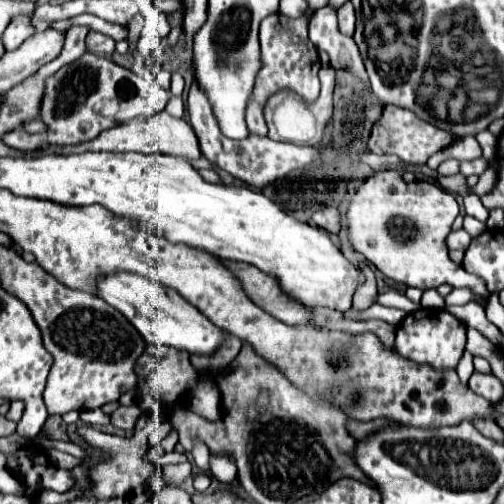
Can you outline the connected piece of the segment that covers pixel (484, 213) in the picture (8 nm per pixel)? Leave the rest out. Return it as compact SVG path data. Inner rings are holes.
M477 194L465 196L465 198L463 198L463 206L465 206L465 212L467 212L469 216L473 216L473 218L477 218L477 220L481 220L481 222L487 222L489 210L481 204L481 200L479 200Z

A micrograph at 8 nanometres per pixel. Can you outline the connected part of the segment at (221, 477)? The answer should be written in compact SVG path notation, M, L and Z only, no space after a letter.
M211 456L211 472L213 472L217 482L231 484L235 480L237 468L235 468L235 464L229 458L221 458L221 456L215 458L215 456Z

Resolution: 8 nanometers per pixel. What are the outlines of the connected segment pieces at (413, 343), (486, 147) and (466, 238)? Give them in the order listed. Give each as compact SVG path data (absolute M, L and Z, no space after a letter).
M419 308L405 316L405 320L397 326L395 352L399 356L415 360L417 364L429 364L431 368L455 368L465 350L465 324L459 322L447 310L437 308Z
M488 129L479 132L475 138L477 138L477 142L479 142L481 148L483 148L483 156L491 162L491 158L493 158L493 146L495 146L495 140L497 140L497 138L495 138Z
M461 228L447 236L447 246L449 246L449 250L467 250L471 240L473 240L473 236Z

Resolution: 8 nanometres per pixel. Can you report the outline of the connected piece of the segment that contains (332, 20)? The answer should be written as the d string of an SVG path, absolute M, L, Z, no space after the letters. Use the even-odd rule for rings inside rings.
M331 4L319 8L313 14L309 24L309 38L319 50L325 50L331 56L333 68L347 68L369 84L359 48L351 36L343 36L339 32L337 10L331 8Z

